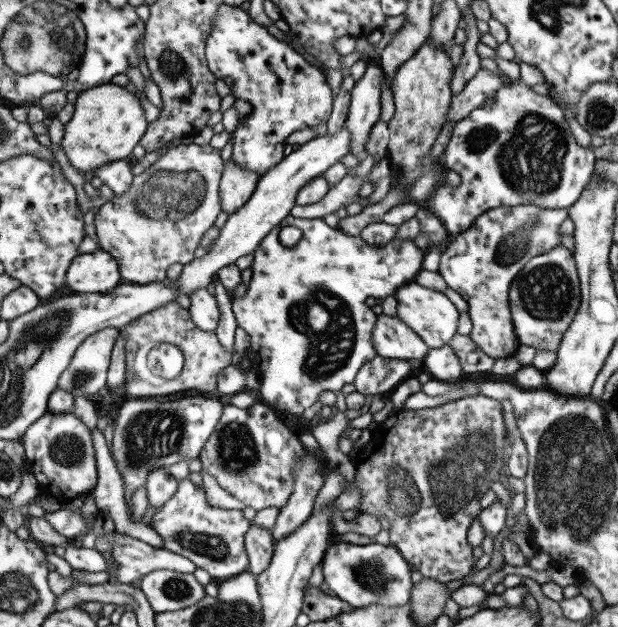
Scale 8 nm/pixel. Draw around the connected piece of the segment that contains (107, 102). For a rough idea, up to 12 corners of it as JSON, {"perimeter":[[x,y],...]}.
{"perimeter":[[109,82],[77,94],[60,147],[87,179],[137,153],[135,94]]}

